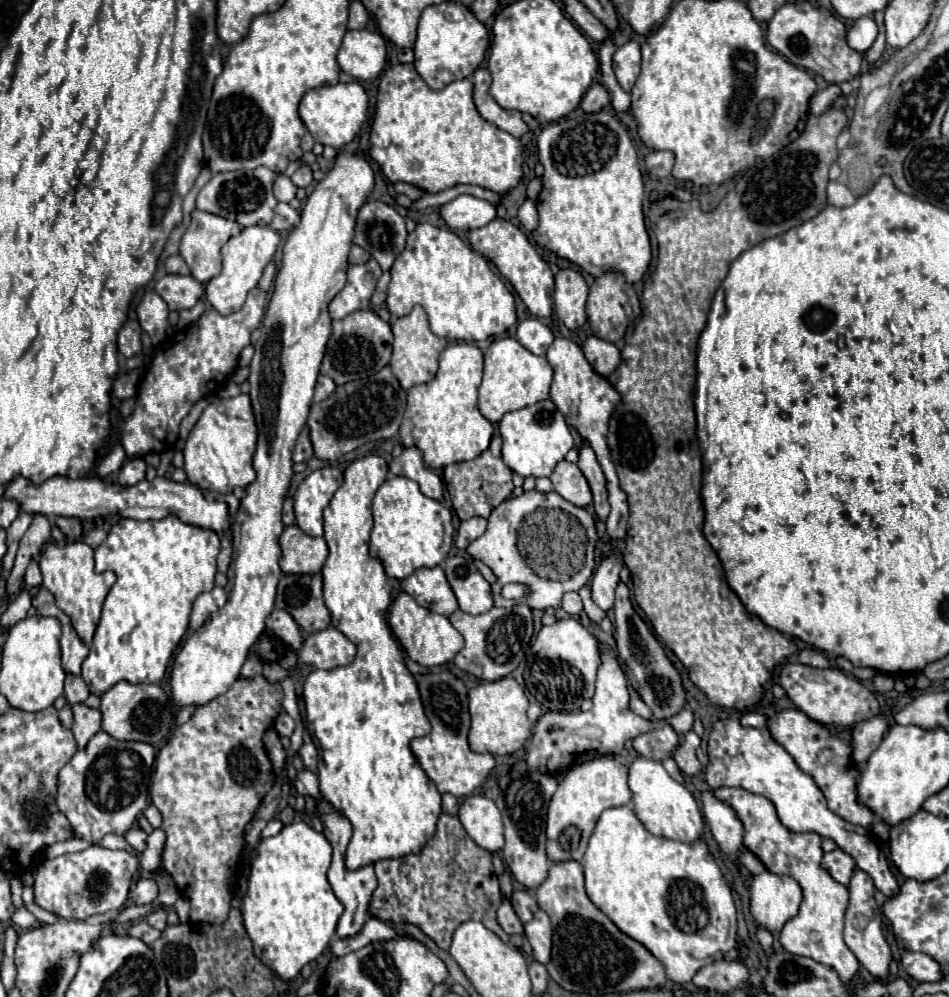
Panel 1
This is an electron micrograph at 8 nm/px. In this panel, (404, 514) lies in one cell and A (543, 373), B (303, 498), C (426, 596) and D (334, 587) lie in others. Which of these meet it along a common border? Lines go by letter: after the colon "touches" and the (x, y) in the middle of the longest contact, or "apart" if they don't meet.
A: apart
B: apart
C: touches (420, 568)
D: touches (371, 530)

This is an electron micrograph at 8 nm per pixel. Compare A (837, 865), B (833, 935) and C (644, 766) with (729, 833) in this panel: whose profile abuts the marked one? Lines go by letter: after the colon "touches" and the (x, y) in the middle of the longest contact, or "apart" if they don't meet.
A: apart
B: touches (735, 814)
C: touches (702, 812)

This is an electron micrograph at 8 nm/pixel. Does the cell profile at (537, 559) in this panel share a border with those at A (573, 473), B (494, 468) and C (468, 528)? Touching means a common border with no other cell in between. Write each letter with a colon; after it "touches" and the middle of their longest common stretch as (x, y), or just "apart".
A: touches (569, 500)
B: touches (498, 506)
C: touches (478, 536)

